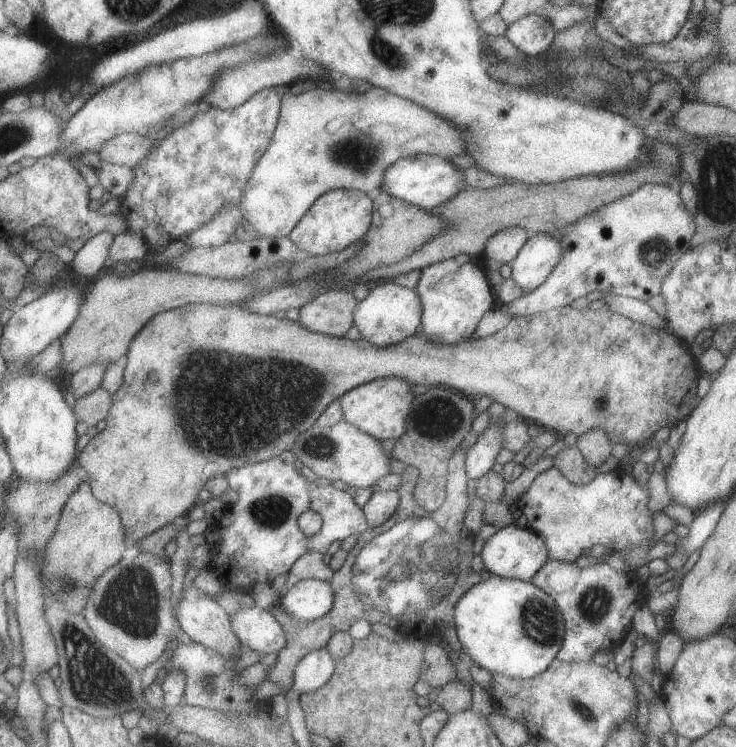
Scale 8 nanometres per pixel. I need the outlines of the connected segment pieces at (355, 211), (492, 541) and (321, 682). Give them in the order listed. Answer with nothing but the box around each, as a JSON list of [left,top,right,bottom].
[[290,189,374,255],[481,525,549,581],[293,647,336,694]]

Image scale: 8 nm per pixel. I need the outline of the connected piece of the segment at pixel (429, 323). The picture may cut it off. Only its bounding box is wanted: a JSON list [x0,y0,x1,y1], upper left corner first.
[418,258,495,344]

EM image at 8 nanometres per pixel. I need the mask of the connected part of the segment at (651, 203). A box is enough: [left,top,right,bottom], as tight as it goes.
[509,184,695,317]

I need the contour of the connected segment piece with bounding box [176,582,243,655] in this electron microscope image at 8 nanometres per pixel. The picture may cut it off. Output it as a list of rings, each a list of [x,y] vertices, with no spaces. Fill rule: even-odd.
[[[193,582],[184,588],[176,615],[185,632],[194,641],[208,647],[213,647],[213,650],[218,650],[224,655],[236,655],[241,652],[241,646],[243,644],[237,633],[233,630],[230,614],[213,595],[205,594]]]

